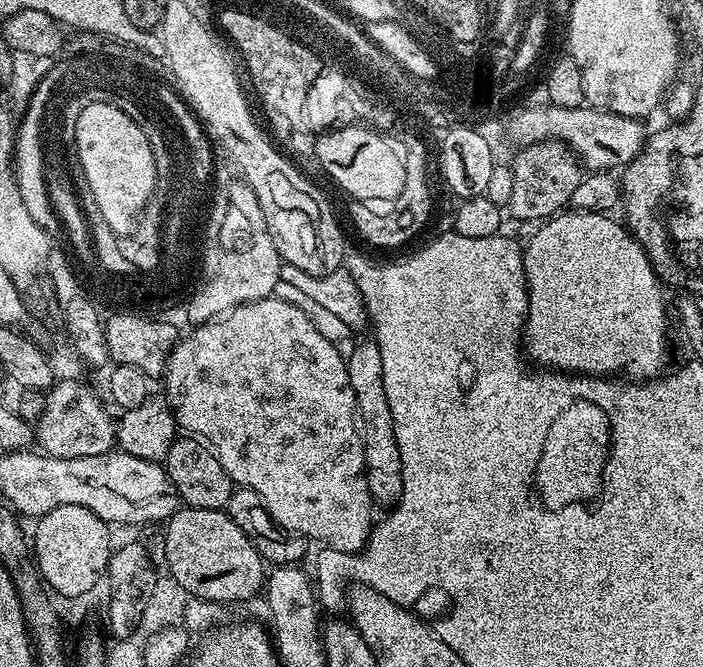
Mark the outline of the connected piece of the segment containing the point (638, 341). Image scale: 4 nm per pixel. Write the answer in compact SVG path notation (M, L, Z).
M561 211L543 221L528 245L523 245L528 318L524 322L522 348L533 365L547 366L560 373L594 377L623 374L633 381L649 381L665 371L664 363L668 360L665 289L635 236L623 223L620 225L608 216L611 215L603 211Z

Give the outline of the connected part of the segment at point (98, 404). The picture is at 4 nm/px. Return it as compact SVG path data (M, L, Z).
M70 378L55 381L45 393L42 414L34 424L35 441L39 449L48 456L78 458L96 456L115 447L116 428L111 417L95 392L84 383Z

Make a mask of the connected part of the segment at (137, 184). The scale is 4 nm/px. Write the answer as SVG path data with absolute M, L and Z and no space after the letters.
M93 99L82 114L78 115L75 159L84 171L84 180L88 183L88 192L110 231L122 237L134 227L139 212L145 205L145 197L154 190L156 184L155 158L147 134L132 121L118 106L104 104L100 99Z

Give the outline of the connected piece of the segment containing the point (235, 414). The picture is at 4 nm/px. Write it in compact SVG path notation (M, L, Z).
M267 296L264 300L255 300L248 305L241 307L240 313L235 316L224 316L215 321L207 320L205 324L197 324L187 334L184 334L179 343L180 349L176 349L175 356L172 356L172 362L164 369L164 375L162 377L162 383L164 383L164 389L162 389L162 395L165 400L168 401L168 405L172 408L172 412L176 415L177 425L185 433L191 434L196 438L203 438L210 445L213 452L215 452L218 462L222 462L222 470L226 470L226 474L230 474L233 485L249 488L254 490L254 494L258 494L260 499L264 501L265 506L268 508L268 512L272 515L272 521L284 532L297 532L299 536L307 538L309 541L315 542L317 540L320 546L333 552L351 552L353 554L359 554L363 552L364 547L368 545L368 535L372 532L374 527L374 515L372 516L372 508L374 509L374 501L370 490L368 489L368 483L364 477L364 447L360 441L360 429L358 427L358 417L356 414L356 399L354 398L354 389L350 387L350 374L348 373L348 365L346 360L339 356L338 351L334 350L330 342L326 340L318 332L317 326L311 319L299 309L298 306L291 305L290 302L276 299L275 296Z

